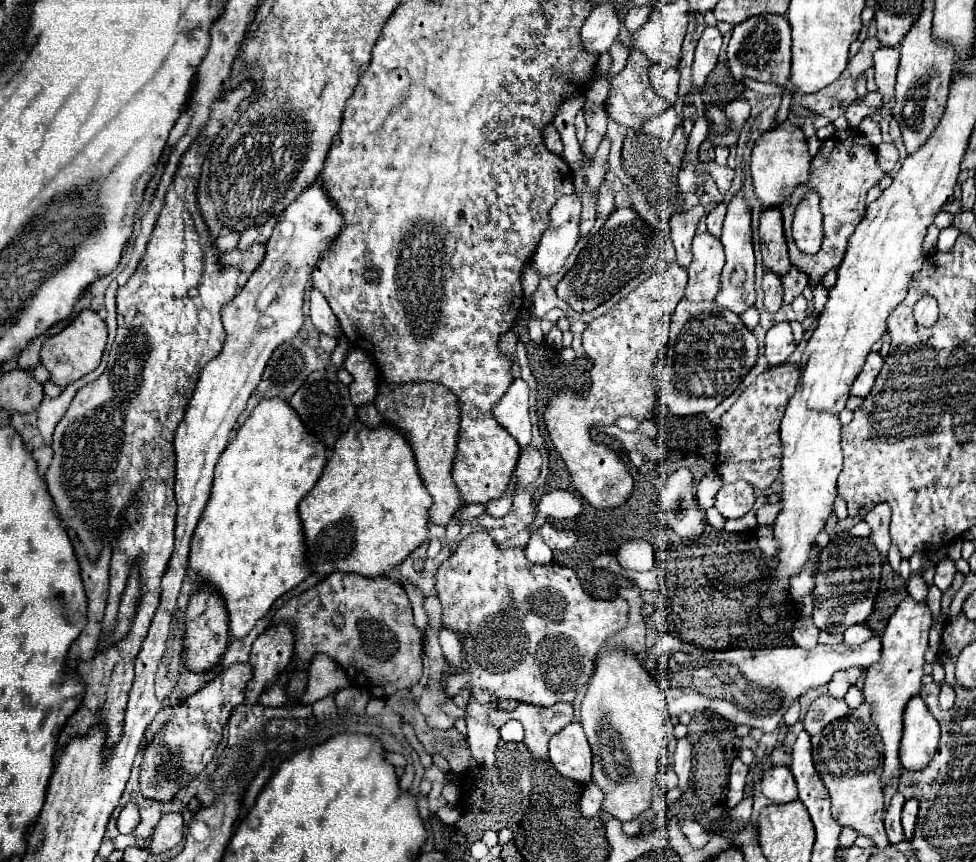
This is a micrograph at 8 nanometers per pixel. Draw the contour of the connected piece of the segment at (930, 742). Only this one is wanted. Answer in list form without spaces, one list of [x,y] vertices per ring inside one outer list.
[[[919,696],[909,700],[903,722],[905,728],[899,748],[901,764],[905,770],[923,770],[937,750],[939,722]]]

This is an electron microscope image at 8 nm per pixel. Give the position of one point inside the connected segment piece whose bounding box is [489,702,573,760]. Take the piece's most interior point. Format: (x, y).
(540, 723)

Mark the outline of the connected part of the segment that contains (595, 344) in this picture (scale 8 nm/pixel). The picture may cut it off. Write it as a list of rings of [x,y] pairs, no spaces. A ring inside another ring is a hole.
[[[673,262],[667,272],[655,272],[643,280],[641,286],[619,300],[609,314],[589,322],[583,332],[583,350],[593,364],[589,396],[580,397],[571,392],[573,390],[561,390],[547,404],[545,424],[549,436],[571,472],[575,490],[595,508],[621,506],[633,490],[633,480],[615,452],[591,440],[589,428],[593,424],[615,424],[621,416],[631,416],[640,423],[651,419],[657,404],[651,370],[663,356],[669,338],[669,320],[677,302],[685,294],[685,286],[687,270],[683,270],[679,262]],[[639,402],[643,402],[641,408]]]

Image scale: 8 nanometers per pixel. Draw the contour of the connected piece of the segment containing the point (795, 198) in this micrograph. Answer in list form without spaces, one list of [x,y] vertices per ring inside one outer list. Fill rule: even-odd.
[[[837,130],[831,138],[827,138],[819,150],[819,154],[811,162],[811,180],[809,186],[801,186],[785,200],[781,206],[783,214],[783,224],[785,224],[785,238],[789,246],[789,258],[795,268],[805,272],[811,280],[811,284],[817,284],[827,270],[837,268],[845,256],[847,242],[855,228],[859,226],[863,214],[865,214],[865,196],[867,192],[879,184],[879,180],[885,176],[885,172],[877,164],[875,148],[867,142],[867,138],[855,130]],[[807,192],[819,192],[821,196],[821,212],[823,212],[823,244],[817,254],[805,254],[797,248],[793,236],[791,236],[791,222],[793,222],[793,212],[803,200],[803,194]]]

